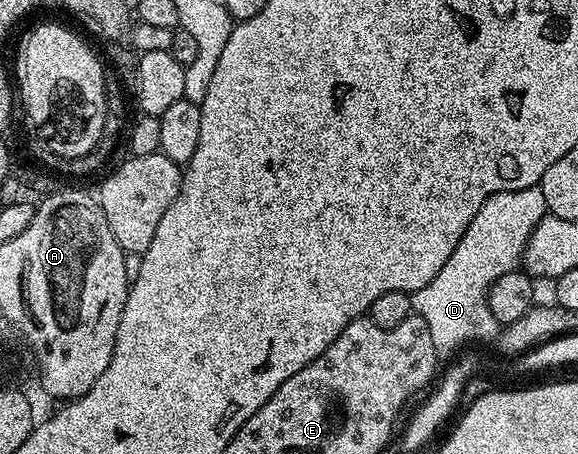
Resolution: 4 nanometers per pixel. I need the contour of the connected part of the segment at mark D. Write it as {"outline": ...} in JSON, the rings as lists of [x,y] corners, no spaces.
{"outline":[[[542,187],[505,190],[493,194],[483,203],[481,210],[477,210],[473,222],[469,222],[465,234],[461,234],[461,242],[457,242],[457,250],[449,254],[449,262],[441,266],[437,278],[433,278],[433,282],[429,282],[421,290],[410,293],[414,315],[425,318],[425,326],[429,326],[433,346],[440,357],[447,356],[450,352],[473,343],[474,340],[494,341],[498,337],[501,326],[497,318],[493,318],[493,310],[489,310],[487,292],[493,286],[493,282],[501,278],[501,274],[509,274],[520,267],[527,240],[533,234],[537,222],[541,222],[541,218],[545,215],[548,215],[548,211]]]}

